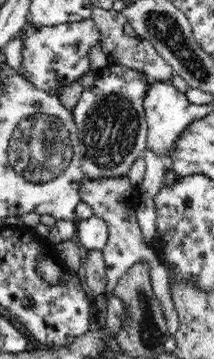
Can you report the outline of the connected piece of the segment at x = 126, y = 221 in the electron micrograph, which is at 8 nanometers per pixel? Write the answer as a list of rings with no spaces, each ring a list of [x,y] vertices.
[[[122,176],[119,178],[102,178],[95,180],[86,179],[79,190],[82,202],[90,205],[94,215],[100,217],[100,219],[103,219],[108,224],[108,241],[101,249],[106,266],[106,291],[114,291],[118,279],[120,279],[134,263],[146,262],[146,264],[148,264],[150,282],[152,282],[152,287],[163,308],[168,334],[174,336],[179,328],[179,315],[171,299],[170,288],[168,288],[168,270],[166,270],[166,265],[161,263],[161,259],[157,257],[156,253],[151,249],[151,246],[144,241],[144,236],[142,236],[135,212],[135,207],[137,206],[135,203],[137,194],[136,188],[128,176]]]

